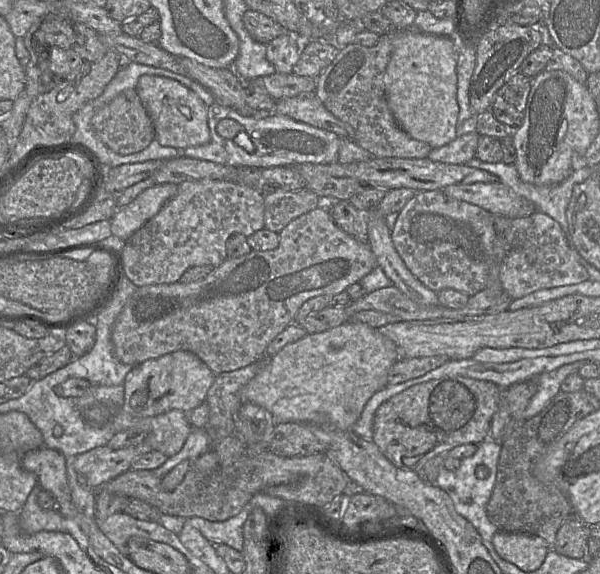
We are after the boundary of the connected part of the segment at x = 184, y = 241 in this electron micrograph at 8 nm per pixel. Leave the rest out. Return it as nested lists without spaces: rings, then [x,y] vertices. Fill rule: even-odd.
[[[202,179],[178,184],[176,195],[139,230],[125,241],[121,252],[126,276],[138,287],[174,283],[189,268],[201,265],[220,266],[228,257],[226,242],[233,233],[246,237],[265,228],[264,195],[236,181]]]

